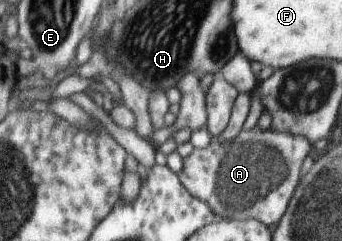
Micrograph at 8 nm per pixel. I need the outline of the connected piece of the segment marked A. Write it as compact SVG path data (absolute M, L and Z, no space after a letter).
M258 126L250 130L241 130L235 139L223 142L223 139L214 137L205 148L194 148L191 155L183 160L183 171L178 177L190 191L192 196L206 201L217 217L234 220L256 219L264 224L275 225L282 221L283 215L293 201L295 187L299 183L299 171L305 155L311 151L309 139L303 135L291 135L289 131L261 130Z

